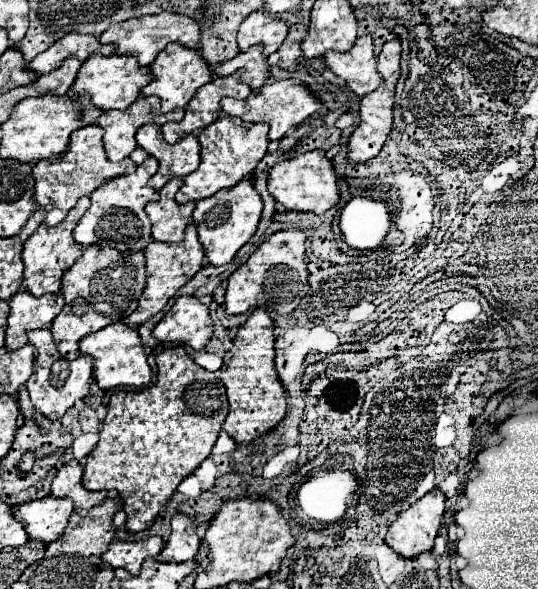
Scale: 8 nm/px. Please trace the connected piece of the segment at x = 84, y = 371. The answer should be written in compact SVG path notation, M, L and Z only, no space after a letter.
M80 355L74 361L60 357L60 359L50 361L50 363L36 357L34 359L34 375L26 383L34 407L38 411L42 411L48 419L54 419L54 421L60 419L78 399L84 399L90 393L92 365L94 365L94 359L90 359L90 355Z

